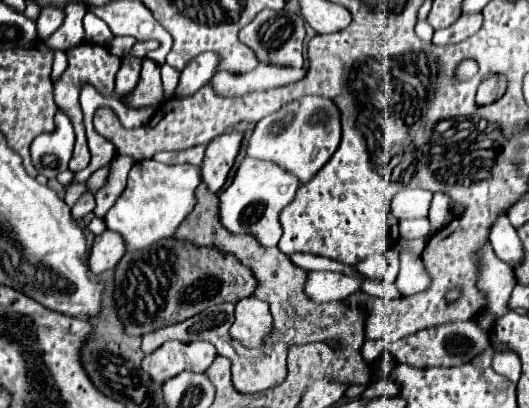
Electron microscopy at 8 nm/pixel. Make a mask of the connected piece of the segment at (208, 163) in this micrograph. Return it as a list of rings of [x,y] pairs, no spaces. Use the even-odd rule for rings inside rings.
[[[233,131],[233,133],[225,133],[213,139],[207,145],[203,165],[201,165],[201,179],[205,181],[211,193],[217,193],[223,187],[227,173],[233,167],[233,161],[239,153],[241,137],[243,137],[241,133]]]

